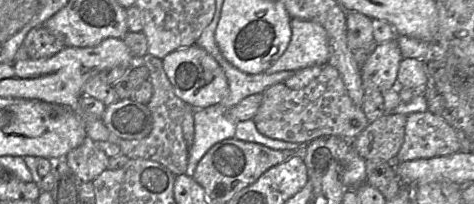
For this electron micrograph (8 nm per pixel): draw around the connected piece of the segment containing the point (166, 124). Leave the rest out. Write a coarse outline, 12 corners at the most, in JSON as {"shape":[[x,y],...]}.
{"shape":[[145,54],[153,119],[142,139],[121,139],[129,159],[187,172],[182,125],[187,105],[174,92],[162,59]]}

